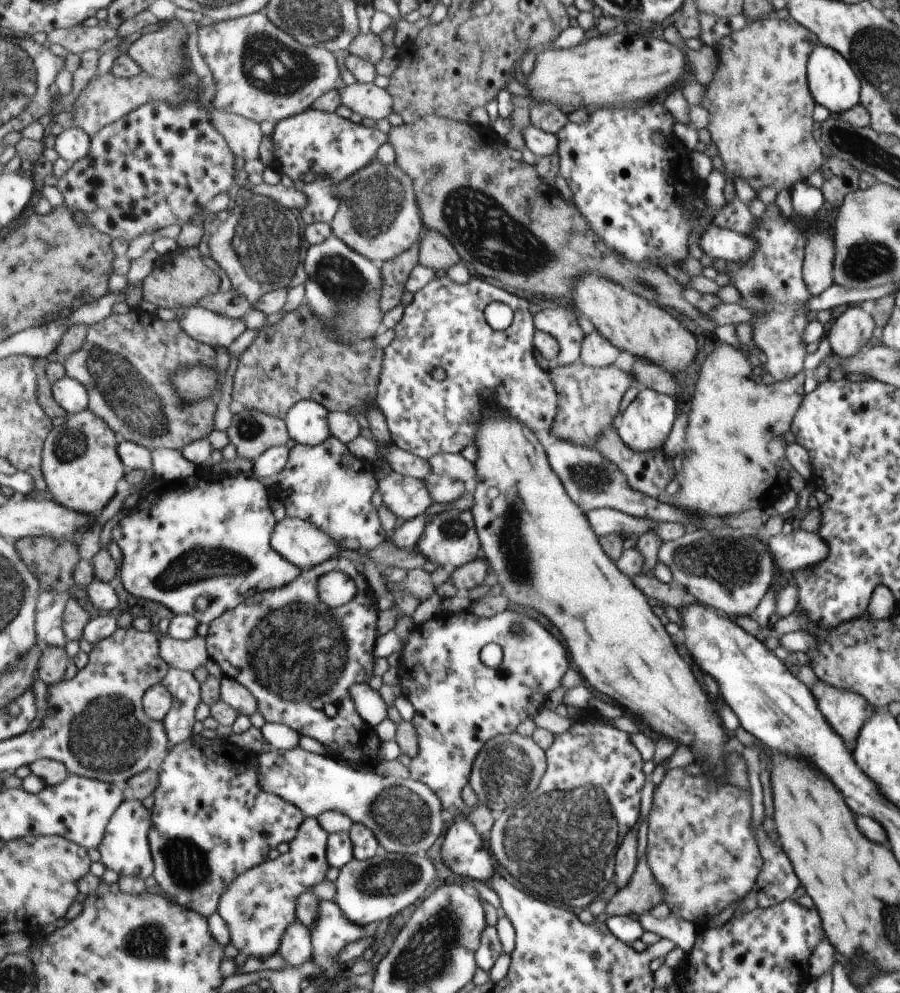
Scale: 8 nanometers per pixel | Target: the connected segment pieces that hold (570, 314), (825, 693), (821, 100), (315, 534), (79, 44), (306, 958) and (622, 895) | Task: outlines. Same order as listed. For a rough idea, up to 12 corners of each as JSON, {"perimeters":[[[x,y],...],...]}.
{"perimeters":[[[563,303],[535,312],[535,328],[558,343],[550,367],[577,361],[584,334]],[[813,684],[834,732],[855,747],[874,706],[857,693]],[[819,42],[806,60],[815,105],[839,116],[858,104],[859,80]],[[279,521],[271,546],[299,569],[339,556],[327,532]],[[110,25],[53,29],[47,33],[51,45],[81,55],[115,36]],[[299,920],[286,931],[280,956],[291,967],[313,959],[312,930]],[[643,856],[606,903],[608,917],[637,916],[663,902]]]}

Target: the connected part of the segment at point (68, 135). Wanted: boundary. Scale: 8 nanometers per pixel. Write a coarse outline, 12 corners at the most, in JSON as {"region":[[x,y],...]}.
{"region":[[81,128],[65,129],[54,149],[77,163],[90,156],[92,138]]}

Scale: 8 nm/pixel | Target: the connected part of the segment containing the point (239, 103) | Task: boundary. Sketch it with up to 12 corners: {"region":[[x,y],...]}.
{"region":[[265,14],[198,29],[214,106],[258,124],[345,87]]}

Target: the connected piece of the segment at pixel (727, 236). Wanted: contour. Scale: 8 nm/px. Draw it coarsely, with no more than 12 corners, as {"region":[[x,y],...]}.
{"region":[[712,225],[698,245],[713,260],[747,263],[756,250],[749,235]]}

